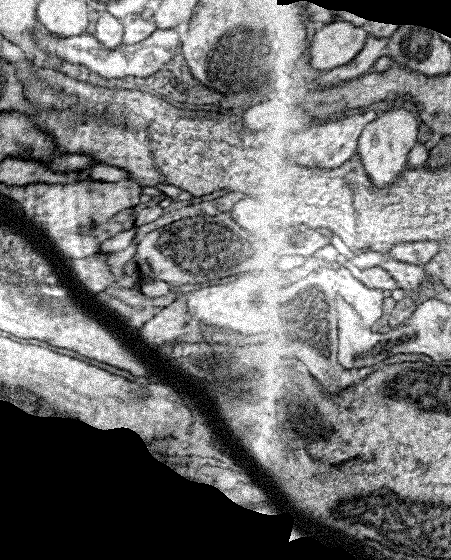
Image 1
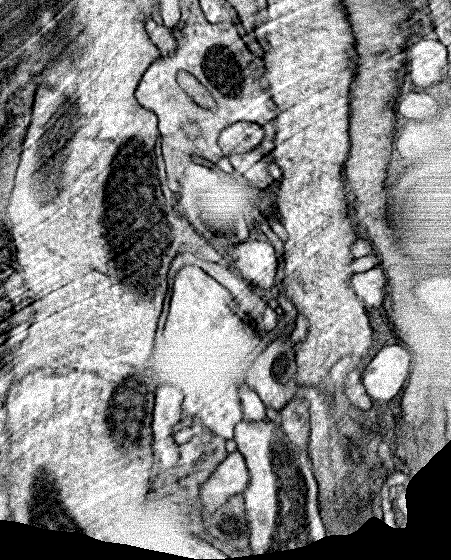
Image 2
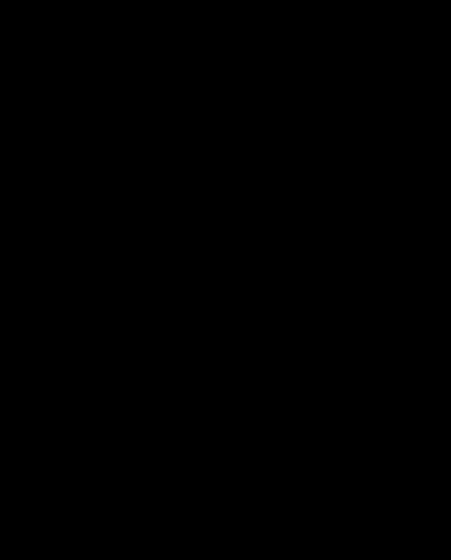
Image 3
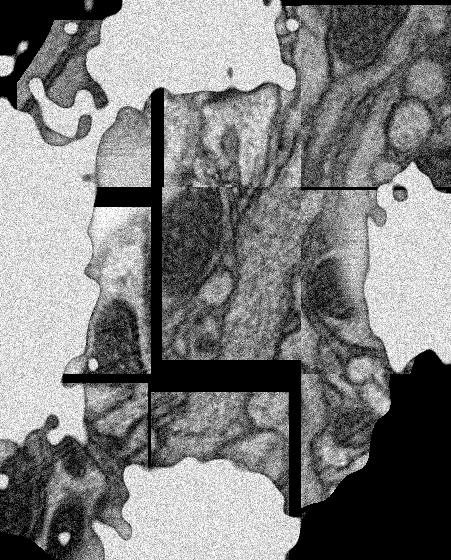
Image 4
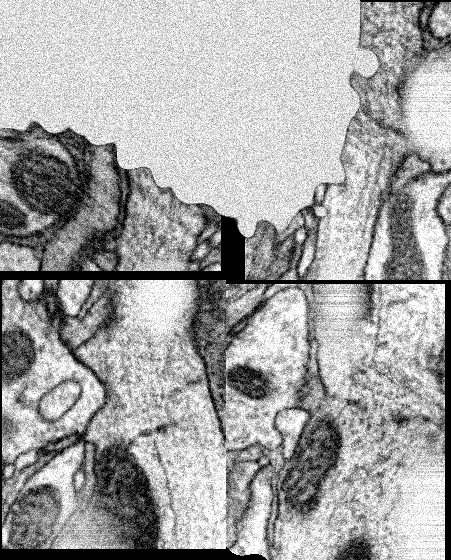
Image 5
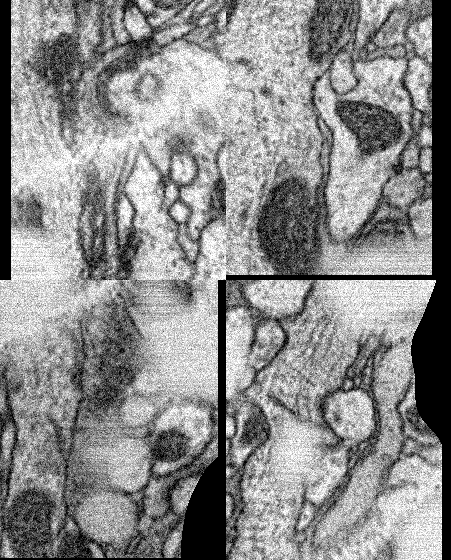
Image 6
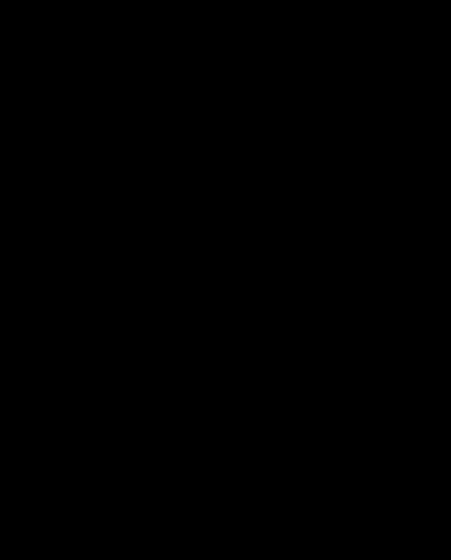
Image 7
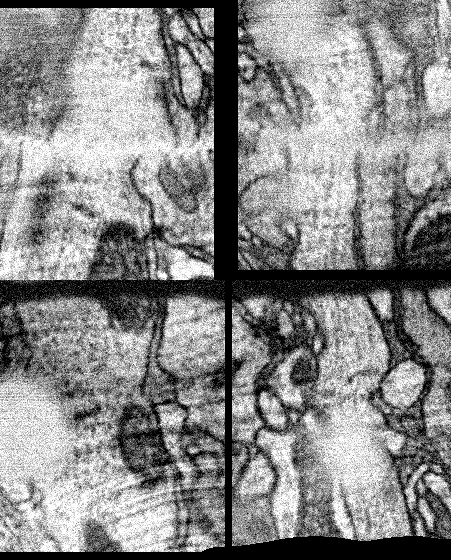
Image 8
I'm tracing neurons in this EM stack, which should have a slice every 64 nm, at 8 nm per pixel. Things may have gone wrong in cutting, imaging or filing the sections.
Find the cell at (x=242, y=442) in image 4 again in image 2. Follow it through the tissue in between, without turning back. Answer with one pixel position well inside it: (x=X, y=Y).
(x=383, y=378)

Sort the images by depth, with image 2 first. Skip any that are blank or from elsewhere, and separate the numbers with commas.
2, 8, 5, 6, 1, 4

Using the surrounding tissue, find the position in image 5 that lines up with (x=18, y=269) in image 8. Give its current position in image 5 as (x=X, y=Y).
(x=215, y=483)

